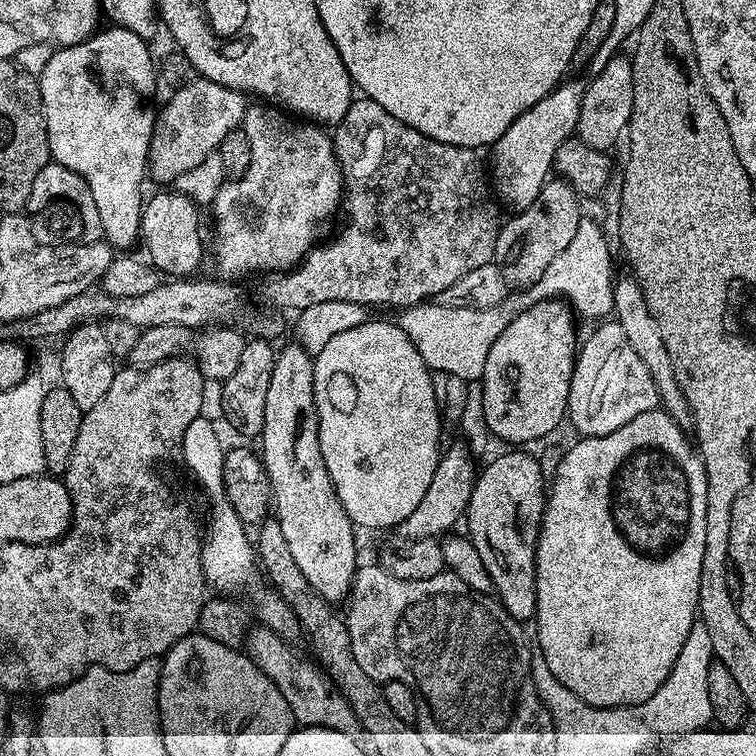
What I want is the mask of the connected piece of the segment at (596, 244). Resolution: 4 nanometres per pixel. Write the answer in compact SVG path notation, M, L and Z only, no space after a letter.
M588 218L581 219L570 246L566 246L566 250L562 250L562 254L558 254L558 258L554 258L550 266L546 266L546 274L542 274L537 284L523 290L527 292L528 300L536 303L539 300L566 298L573 313L580 318L585 316L586 319L595 321L597 318L607 317L604 315L613 311L614 302L612 256L613 249L609 248L601 225L596 220L594 222Z

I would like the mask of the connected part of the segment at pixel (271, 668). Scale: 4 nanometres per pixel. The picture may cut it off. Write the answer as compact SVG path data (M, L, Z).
M252 626L248 629L246 654L262 670L262 674L266 674L266 678L270 678L270 682L278 686L282 698L286 698L290 706L293 721L297 725L355 733L358 721L346 698L336 691L326 679L325 673L315 663L300 657L292 647L291 643L281 639L278 634L274 634L266 627Z

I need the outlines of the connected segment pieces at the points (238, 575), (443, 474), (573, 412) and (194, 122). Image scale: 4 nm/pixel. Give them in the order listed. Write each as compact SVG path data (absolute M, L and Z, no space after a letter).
M199 416L186 426L186 434L182 438L180 452L184 456L184 464L192 471L194 479L200 483L212 513L208 516L208 533L203 533L200 561L204 571L204 579L209 589L217 588L220 594L236 594L244 592L251 586L257 572L258 561L253 537L249 529L234 514L234 506L224 493L222 466L224 465L225 445L220 445L220 436L216 433L217 425Z
M463 443L460 444L454 445L453 448L445 447L441 451L438 470L434 470L434 478L430 481L430 487L426 489L422 502L418 502L418 506L414 509L414 514L410 514L410 518L406 518L395 528L395 535L405 536L405 541L408 542L428 540L432 537L440 538L451 533L455 529L452 527L459 520L461 523L462 517L468 510L470 494L476 485L478 464L472 461L471 454L473 455L473 453Z
M608 322L597 323L597 328L585 340L583 337L572 371L566 416L569 421L572 419L581 437L614 434L614 430L626 426L630 418L653 411L660 398L650 370L646 370L642 358L634 354L626 334L622 334L622 326L604 323Z
M193 78L189 84L184 84L171 93L168 105L159 109L156 118L156 129L152 132L152 145L148 151L147 175L152 176L160 183L160 186L175 185L176 179L186 170L194 170L198 162L206 162L208 156L213 155L219 149L222 138L230 134L230 130L241 127L244 123L244 110L246 96L243 92L236 92L232 88L222 86L218 82L210 82L203 78Z

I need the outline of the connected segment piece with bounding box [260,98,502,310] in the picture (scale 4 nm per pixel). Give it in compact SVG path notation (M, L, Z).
M367 98L353 99L350 110L346 110L346 118L342 118L340 123L335 125L331 137L332 149L344 179L344 194L342 197L342 216L343 212L345 216L344 229L329 244L324 244L325 242L317 243L316 247L311 252L306 253L303 260L296 267L279 274L269 275L265 279L268 281L260 288L261 294L264 295L263 303L265 305L276 310L285 310L284 308L299 310L310 306L318 306L318 302L358 302L372 310L375 310L375 308L403 310L412 308L416 304L431 301L442 290L446 290L446 286L450 286L452 283L458 282L458 278L470 274L470 270L478 270L478 266L493 263L502 215L500 216L501 209L490 191L490 184L486 179L485 165L483 168L480 165L479 158L476 157L479 156L477 149L450 146L446 142L438 142L434 138L406 126L406 122L394 118L394 114L382 110L382 106L378 106L378 102Z

